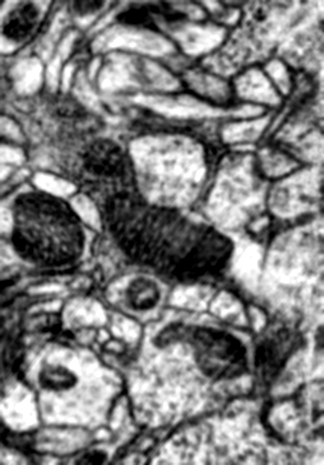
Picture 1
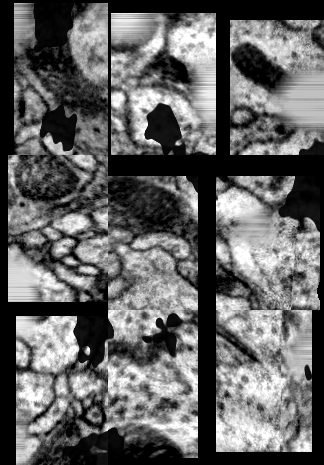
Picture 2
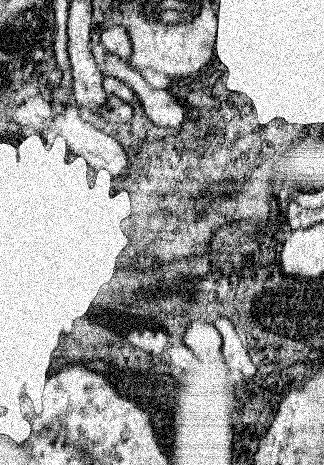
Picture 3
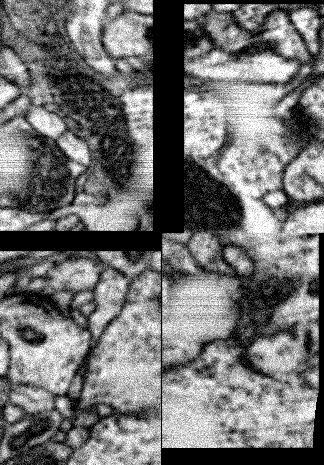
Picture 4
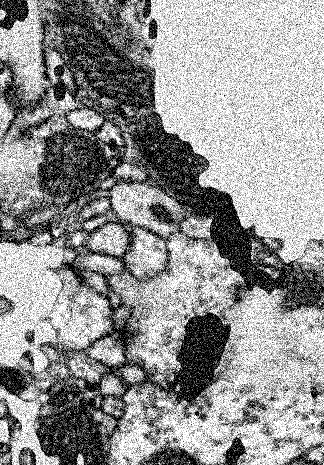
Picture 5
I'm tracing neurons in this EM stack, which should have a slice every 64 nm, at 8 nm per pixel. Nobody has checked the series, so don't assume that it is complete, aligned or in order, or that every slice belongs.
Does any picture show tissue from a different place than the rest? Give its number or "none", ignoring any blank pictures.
3

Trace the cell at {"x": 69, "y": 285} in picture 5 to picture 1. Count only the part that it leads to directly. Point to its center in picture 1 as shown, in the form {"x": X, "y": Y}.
{"x": 86, "y": 401}

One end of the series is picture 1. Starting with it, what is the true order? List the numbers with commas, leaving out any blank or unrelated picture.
1, 4, 5, 2

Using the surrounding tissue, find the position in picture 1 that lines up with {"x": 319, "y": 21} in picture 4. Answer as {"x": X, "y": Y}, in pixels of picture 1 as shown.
{"x": 287, "y": 63}

